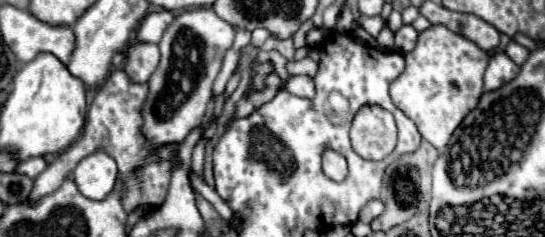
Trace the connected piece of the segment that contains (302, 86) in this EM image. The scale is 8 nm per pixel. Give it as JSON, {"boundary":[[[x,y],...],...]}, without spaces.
{"boundary":[[[293,75],[287,79],[285,89],[293,95],[299,97],[313,97],[315,95],[315,87],[313,87],[313,79],[309,75]]]}

